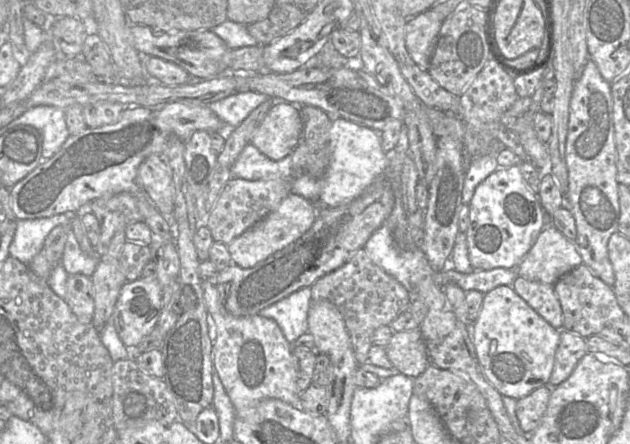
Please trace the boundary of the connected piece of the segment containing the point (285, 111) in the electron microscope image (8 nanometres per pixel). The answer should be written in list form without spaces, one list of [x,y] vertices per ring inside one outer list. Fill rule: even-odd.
[[[272,100],[273,106],[251,139],[261,153],[278,161],[290,155],[301,138],[302,121],[298,105]]]

